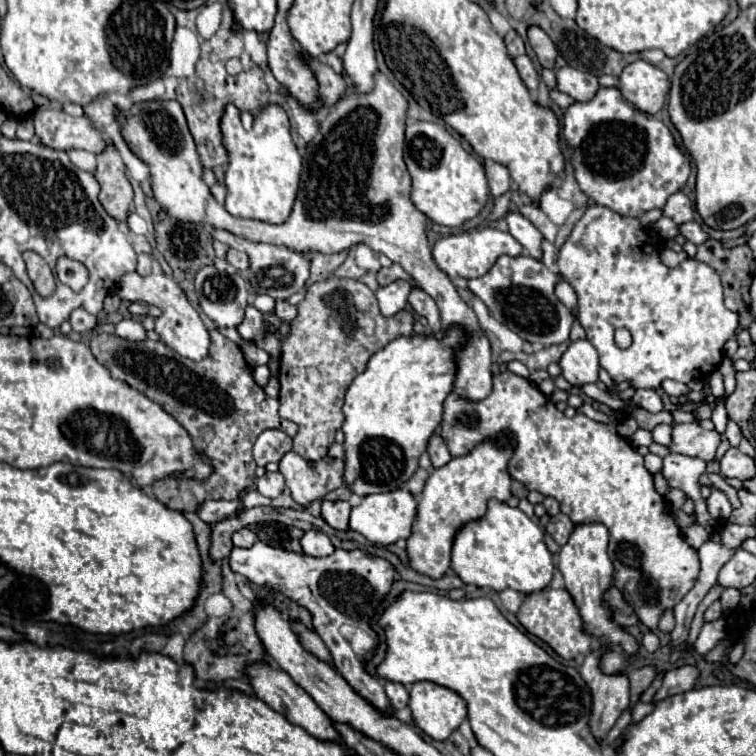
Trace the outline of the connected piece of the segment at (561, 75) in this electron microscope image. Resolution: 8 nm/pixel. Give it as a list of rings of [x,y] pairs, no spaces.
[[[574,67],[558,69],[556,79],[558,79],[558,89],[562,93],[568,93],[574,101],[580,101],[580,103],[594,99],[594,91],[600,89],[600,83],[594,75],[582,73]]]

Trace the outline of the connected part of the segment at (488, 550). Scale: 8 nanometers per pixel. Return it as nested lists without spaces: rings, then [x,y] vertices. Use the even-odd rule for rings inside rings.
[[[492,499],[482,519],[472,521],[458,531],[452,547],[452,571],[468,585],[492,591],[514,589],[522,595],[530,595],[552,583],[554,561],[538,523],[520,509],[512,509],[506,503]]]

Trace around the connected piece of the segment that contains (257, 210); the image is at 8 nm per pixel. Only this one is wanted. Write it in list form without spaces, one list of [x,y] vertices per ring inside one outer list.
[[[228,105],[222,117],[222,133],[230,153],[230,165],[226,169],[226,211],[234,217],[252,217],[274,225],[284,223],[290,217],[302,171],[302,157],[292,143],[286,111],[278,105],[268,105],[254,117],[252,131],[244,131],[238,109]]]

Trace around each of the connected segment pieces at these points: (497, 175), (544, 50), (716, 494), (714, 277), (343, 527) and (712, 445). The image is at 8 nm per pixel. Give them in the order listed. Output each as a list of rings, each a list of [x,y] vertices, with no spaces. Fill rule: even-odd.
[[[486,163],[486,177],[490,185],[490,193],[494,197],[500,197],[510,189],[510,173],[500,163]]]
[[[530,27],[528,29],[528,41],[538,55],[540,65],[546,69],[554,69],[554,61],[556,61],[558,51],[556,51],[554,43],[550,41],[550,37],[540,27]]]
[[[712,489],[712,495],[708,497],[706,505],[708,505],[708,513],[720,523],[724,523],[732,513],[732,505],[730,505],[728,497],[718,489]]]
[[[594,203],[588,205],[558,255],[560,275],[578,295],[578,321],[600,355],[600,367],[608,371],[614,383],[628,379],[634,389],[658,389],[664,379],[690,383],[692,379],[708,377],[722,363],[722,347],[736,335],[738,327],[738,313],[726,309],[720,277],[712,267],[692,257],[678,267],[668,267],[660,261],[660,253],[662,243],[648,233],[640,219],[618,215]],[[618,327],[626,327],[632,333],[632,345],[626,351],[614,347],[614,331]]]
[[[322,501],[322,517],[324,521],[338,529],[338,531],[348,531],[348,519],[350,519],[352,505],[348,501]]]
[[[698,423],[696,425],[676,425],[674,445],[670,451],[712,461],[720,441],[722,437],[716,431],[706,431]]]

